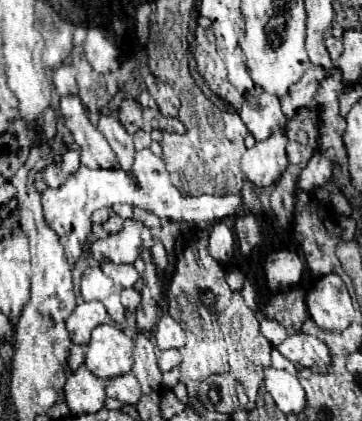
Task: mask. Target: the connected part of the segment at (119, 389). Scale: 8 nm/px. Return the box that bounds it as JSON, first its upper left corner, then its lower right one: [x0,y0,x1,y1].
[106,373,140,405]

